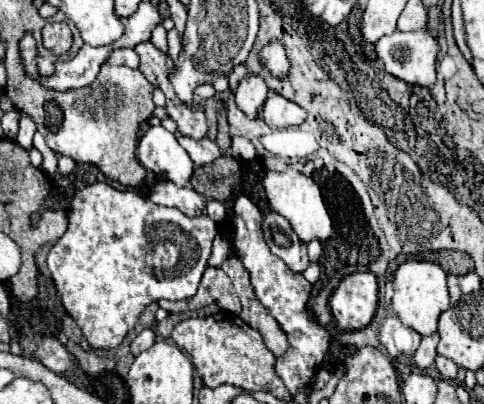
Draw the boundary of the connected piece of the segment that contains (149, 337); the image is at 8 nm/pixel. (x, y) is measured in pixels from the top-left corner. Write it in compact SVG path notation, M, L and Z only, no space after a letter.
M144 329L144 331L140 331L140 333L136 335L136 339L132 341L132 353L138 355L140 351L148 349L148 347L154 343L154 339L156 339L156 335L154 335L152 329Z

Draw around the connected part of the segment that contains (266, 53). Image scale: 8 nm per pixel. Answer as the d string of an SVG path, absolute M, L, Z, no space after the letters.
M270 43L260 51L260 59L266 65L266 69L272 71L272 75L282 77L288 71L288 61L286 61L286 53L284 47L280 43Z

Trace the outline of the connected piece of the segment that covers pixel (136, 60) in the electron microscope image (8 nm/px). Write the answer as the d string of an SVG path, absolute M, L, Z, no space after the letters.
M114 49L108 57L110 65L126 65L130 69L138 69L140 65L140 57L134 49Z

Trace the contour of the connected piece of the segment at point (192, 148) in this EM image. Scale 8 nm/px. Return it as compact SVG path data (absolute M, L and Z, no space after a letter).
M178 137L178 143L188 151L190 159L200 167L200 165L206 165L206 163L212 163L214 159L226 155L218 145L216 141L210 141L208 137L200 139L200 141L194 141L190 137Z

